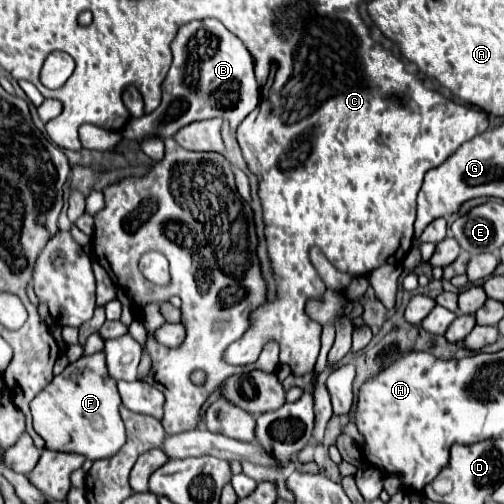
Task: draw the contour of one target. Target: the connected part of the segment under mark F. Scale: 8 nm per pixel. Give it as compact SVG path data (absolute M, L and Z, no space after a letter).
M102 353L80 357L76 363L70 363L30 403L34 431L44 439L46 449L78 453L90 461L112 457L126 441L118 409L120 395L116 381L106 371Z

